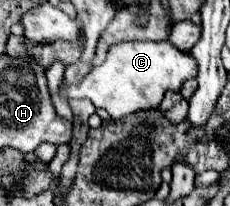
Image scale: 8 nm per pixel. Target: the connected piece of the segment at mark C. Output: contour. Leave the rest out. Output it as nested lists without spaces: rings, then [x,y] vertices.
[[[120,41],[120,43],[116,43],[116,45],[112,45],[108,49],[106,61],[102,65],[98,65],[98,67],[92,67],[92,71],[80,83],[68,85],[62,79],[60,97],[64,101],[90,99],[94,103],[94,107],[106,109],[112,119],[122,119],[122,117],[126,117],[126,115],[130,115],[134,111],[158,107],[166,89],[178,91],[182,87],[182,83],[186,79],[192,79],[192,77],[196,77],[196,61],[190,55],[184,55],[182,51],[172,47],[168,41]]]

